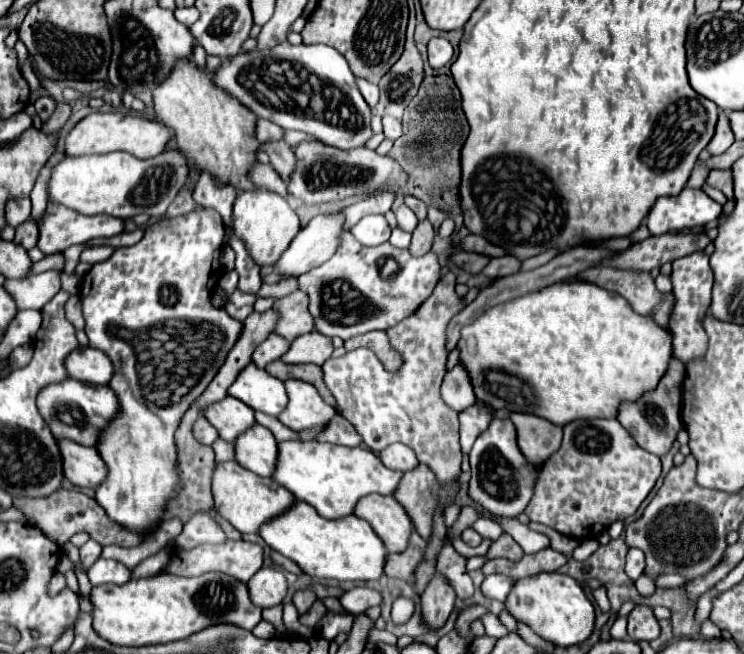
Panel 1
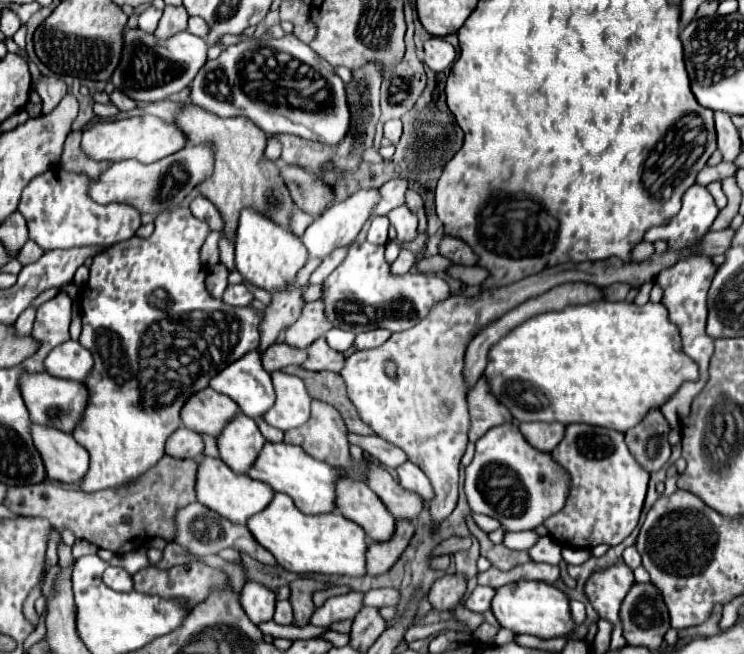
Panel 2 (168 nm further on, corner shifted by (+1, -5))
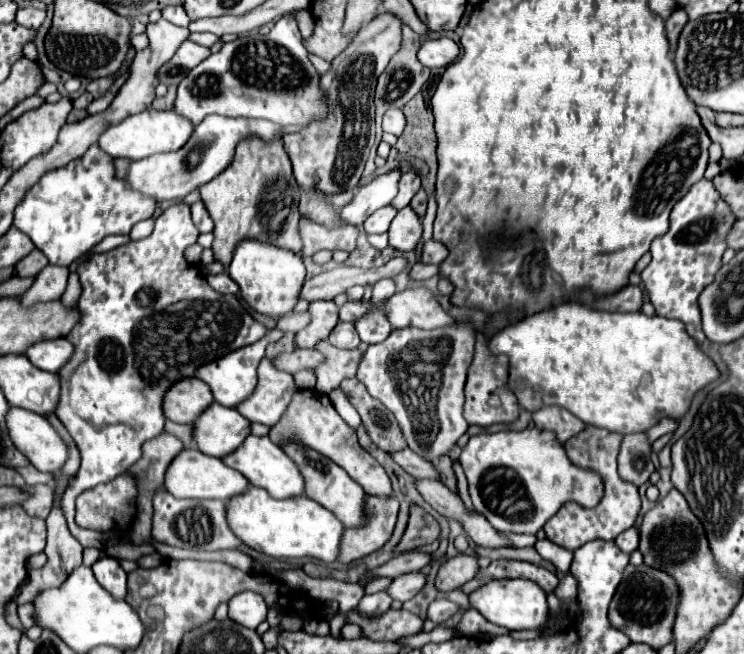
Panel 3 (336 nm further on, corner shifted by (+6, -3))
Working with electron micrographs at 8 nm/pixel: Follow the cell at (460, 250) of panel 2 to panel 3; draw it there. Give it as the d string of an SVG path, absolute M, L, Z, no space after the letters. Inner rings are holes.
M428 240L422 248L422 262L430 262L430 264L440 264L444 262L448 256L448 248L444 244L440 244L438 240Z

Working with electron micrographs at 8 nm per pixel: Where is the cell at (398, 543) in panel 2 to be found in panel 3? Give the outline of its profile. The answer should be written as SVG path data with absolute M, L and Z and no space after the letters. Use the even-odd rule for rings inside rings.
M368 496L368 510L372 516L364 524L364 528L344 530L338 562L348 566L356 560L362 560L370 554L374 554L376 550L380 550L394 532L394 526L398 520L398 508L400 508L400 504L396 498Z

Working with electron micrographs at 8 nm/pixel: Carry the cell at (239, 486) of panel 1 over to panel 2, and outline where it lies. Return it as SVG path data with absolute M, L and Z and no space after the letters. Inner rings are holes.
M203 456L203 460L199 462L199 468L197 468L195 494L197 494L197 500L201 504L205 504L207 508L211 508L217 514L229 518L231 522L245 524L249 516L253 516L253 514L257 514L257 512L267 508L267 504L271 502L275 492L267 484L263 484L259 480L253 480L247 474L233 472L223 460Z

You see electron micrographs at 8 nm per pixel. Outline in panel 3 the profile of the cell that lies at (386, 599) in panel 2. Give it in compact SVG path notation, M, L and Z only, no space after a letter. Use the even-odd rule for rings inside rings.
M410 572L402 574L392 580L392 584L386 588L386 592L392 596L392 600L406 602L418 594L418 590L424 586L426 576L422 572Z

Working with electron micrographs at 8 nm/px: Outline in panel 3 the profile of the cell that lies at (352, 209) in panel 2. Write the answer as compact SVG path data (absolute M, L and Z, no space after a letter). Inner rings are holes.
M392 170L388 174L382 174L378 178L374 178L372 182L368 182L366 186L362 186L352 202L348 202L348 206L344 206L338 214L338 222L340 224L352 224L352 226L360 226L372 212L376 212L378 208L384 208L392 202L392 198L398 192L398 178L400 178L400 170Z

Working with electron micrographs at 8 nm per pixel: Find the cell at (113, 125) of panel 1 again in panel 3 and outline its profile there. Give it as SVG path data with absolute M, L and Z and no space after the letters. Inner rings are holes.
M146 110L146 112L124 118L120 124L106 128L98 140L98 146L100 146L100 150L104 150L112 158L140 160L140 158L146 158L152 154L174 152L174 150L182 148L188 142L192 130L194 130L194 126L190 124L190 120L186 120L184 116L180 116L174 110L170 110L170 112Z

